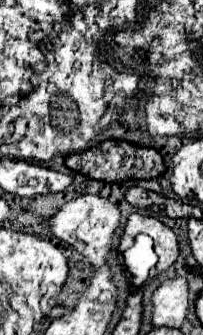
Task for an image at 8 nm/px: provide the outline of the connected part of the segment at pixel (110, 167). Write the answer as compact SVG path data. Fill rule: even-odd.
M107 140L85 152L71 154L71 156L67 156L65 164L67 164L67 168L81 172L87 178L105 180L105 182L121 182L121 180L129 180L129 178L149 180L149 178L159 178L167 170L163 156L155 148L147 148L147 146L123 142L123 140Z

